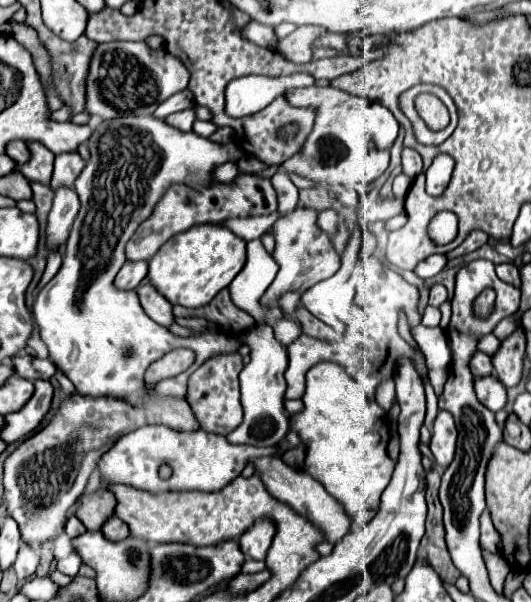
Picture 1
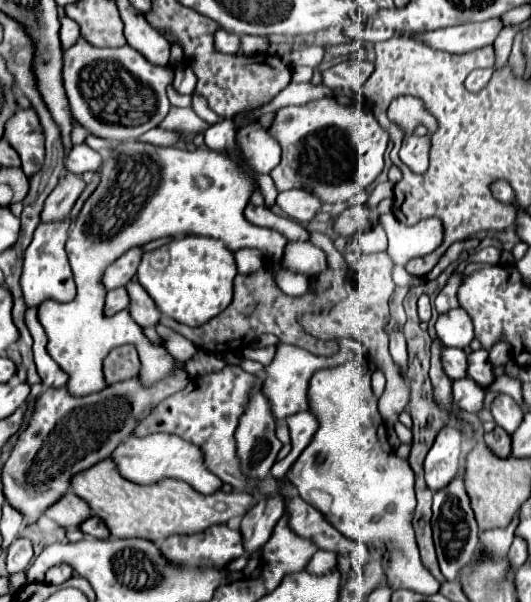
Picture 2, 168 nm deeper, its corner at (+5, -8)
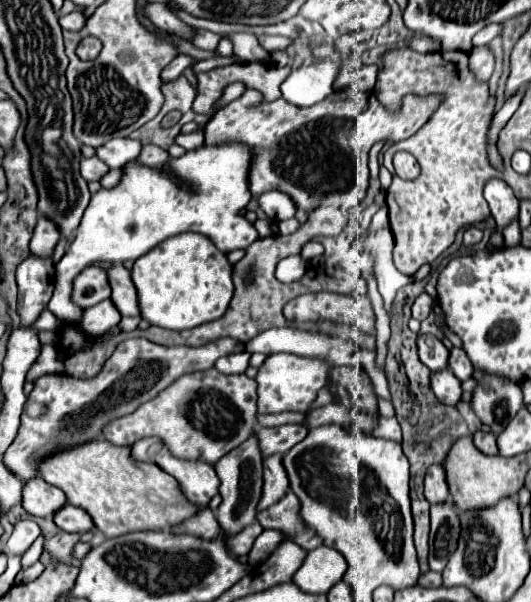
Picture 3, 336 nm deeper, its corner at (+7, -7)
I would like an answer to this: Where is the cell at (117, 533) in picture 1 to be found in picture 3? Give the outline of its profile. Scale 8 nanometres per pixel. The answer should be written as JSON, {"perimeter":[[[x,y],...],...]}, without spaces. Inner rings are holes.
{"perimeter":[[[65,504],[57,514],[55,514],[55,524],[65,530],[65,532],[89,532],[89,530],[95,530],[95,524],[91,520],[89,514],[85,514],[81,508],[77,506],[71,506],[71,504]]]}

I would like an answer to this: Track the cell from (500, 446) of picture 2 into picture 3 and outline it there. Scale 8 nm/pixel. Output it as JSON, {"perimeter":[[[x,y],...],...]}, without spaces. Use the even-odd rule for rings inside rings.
{"perimeter":[[[475,432],[473,436],[475,440],[475,446],[483,452],[483,454],[489,454],[489,456],[495,456],[499,454],[499,448],[497,448],[497,436],[493,432]]]}

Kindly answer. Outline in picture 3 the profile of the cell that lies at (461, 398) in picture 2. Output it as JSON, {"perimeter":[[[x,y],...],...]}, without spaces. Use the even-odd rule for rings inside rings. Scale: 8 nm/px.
{"perimeter":[[[449,368],[435,372],[431,376],[431,388],[435,392],[435,396],[449,406],[455,406],[461,400],[461,382],[457,380],[457,376],[453,376],[453,372],[449,372]]]}

